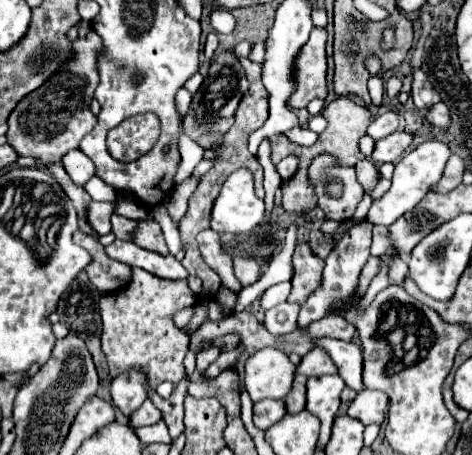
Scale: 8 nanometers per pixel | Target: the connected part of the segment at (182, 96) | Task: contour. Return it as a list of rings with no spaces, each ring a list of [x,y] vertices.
[[[183,87],[177,91],[175,97],[175,101],[177,105],[176,108],[177,111],[180,113],[179,115],[182,123],[189,109],[191,100],[192,100],[192,94],[188,92],[186,89],[184,89]]]

